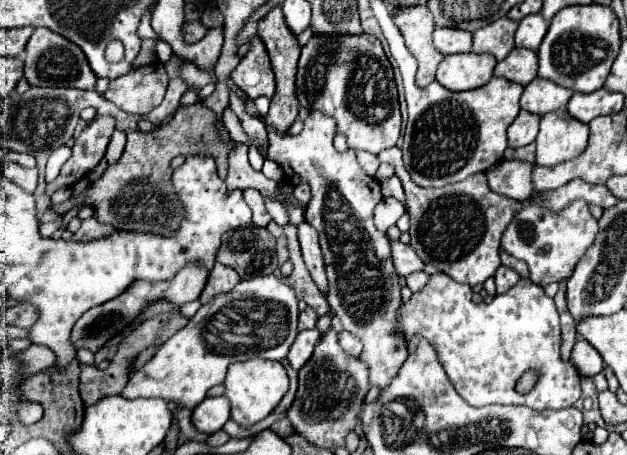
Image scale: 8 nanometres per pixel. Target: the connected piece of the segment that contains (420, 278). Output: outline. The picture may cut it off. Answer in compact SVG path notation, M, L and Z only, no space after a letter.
M417 272L417 274L409 274L405 280L407 280L407 286L409 286L413 292L417 292L417 290L421 290L421 288L425 286L425 282L429 280L429 276L427 276L425 272Z

